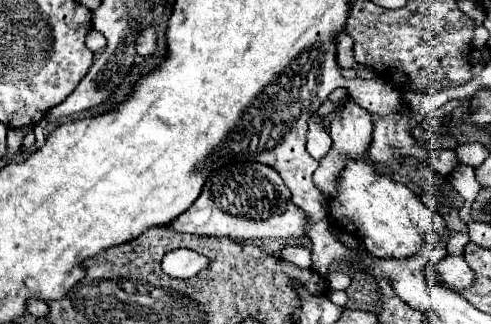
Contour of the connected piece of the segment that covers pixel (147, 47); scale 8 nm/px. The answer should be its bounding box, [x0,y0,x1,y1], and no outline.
[136,27,156,57]

